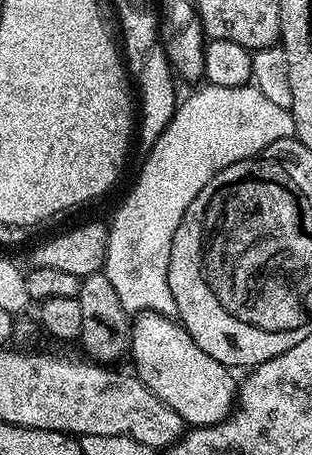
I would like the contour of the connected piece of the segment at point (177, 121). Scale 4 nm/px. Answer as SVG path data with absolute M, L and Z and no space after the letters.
M203 85L200 91L195 91L187 100L180 102L175 108L175 115L169 121L169 125L165 129L165 133L161 133L161 137L157 137L157 141L146 152L147 160L143 163L143 168L139 171L139 176L135 179L135 184L131 187L131 192L123 199L123 204L115 211L115 216L109 219L107 228L107 262L105 264L105 274L109 277L109 282L113 284L113 289L117 289L117 297L121 297L121 305L129 313L150 313L152 315L166 315L168 317L175 315L175 302L173 301L173 293L169 289L169 281L167 274L169 273L169 249L173 245L173 233L177 233L177 225L181 225L181 217L185 213L185 209L189 209L189 205L193 205L193 197L197 197L197 193L201 193L201 189L205 189L205 185L209 185L209 181L213 177L217 177L217 173L221 173L221 169L225 169L229 165L233 165L237 161L245 161L251 159L254 155L262 155L264 149L269 145L273 145L273 141L281 141L282 139L290 139L295 134L295 126L293 125L293 117L290 110L281 105L276 105L273 101L265 98L265 93L261 93L253 85L246 87L212 87Z

